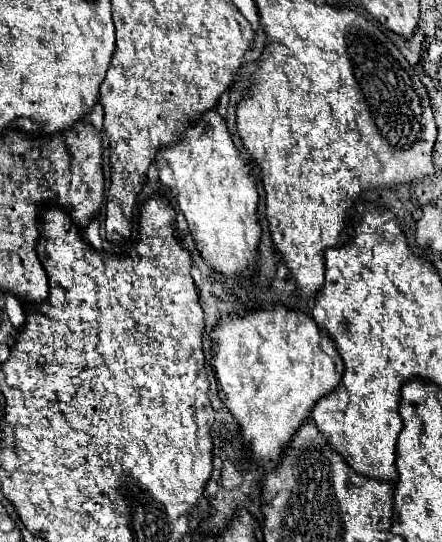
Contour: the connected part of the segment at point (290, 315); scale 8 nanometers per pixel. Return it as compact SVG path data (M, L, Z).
M283 305L261 307L247 311L243 317L221 315L217 327L211 333L211 353L213 353L213 369L219 383L219 397L231 411L231 415L241 425L241 435L245 447L257 463L269 459L273 463L279 461L279 453L287 449L293 433L303 423L305 417L311 415L313 405L319 397L327 395L335 389L343 377L343 359L337 353L335 343L331 347L323 347L323 337L329 337L307 313L287 309Z

